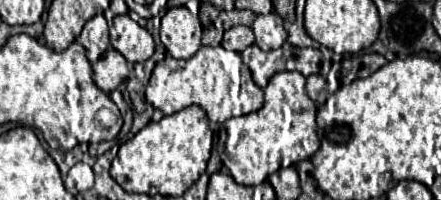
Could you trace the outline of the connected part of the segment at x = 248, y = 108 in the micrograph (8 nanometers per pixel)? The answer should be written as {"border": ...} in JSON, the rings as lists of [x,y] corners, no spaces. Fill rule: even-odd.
{"border":[[[202,47],[190,59],[166,57],[152,71],[146,87],[146,101],[160,109],[164,115],[178,113],[188,105],[200,105],[210,121],[222,123],[230,117],[258,111],[264,103],[262,89],[254,83],[249,68],[243,63],[241,54],[226,51],[224,47]],[[240,93],[240,99],[238,99]]]}

